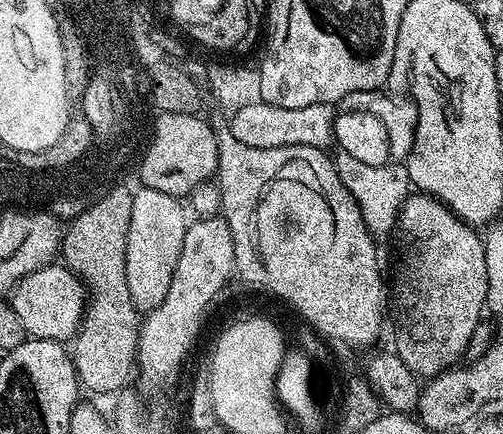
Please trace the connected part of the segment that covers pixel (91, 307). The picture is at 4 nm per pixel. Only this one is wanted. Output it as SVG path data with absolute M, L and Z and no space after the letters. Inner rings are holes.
M95 204L89 205L89 209L85 209L70 222L66 224L65 230L62 232L61 244L61 259L62 262L69 268L78 279L83 280L84 286L89 292L87 306L83 312L83 321L79 324L78 331L73 336L73 342L69 347L69 354L71 360L75 362L75 373L79 377L82 390L84 392L92 391L95 395L111 395L114 391L119 391L127 383L127 378L132 378L133 372L137 367L137 352L139 350L139 328L141 326L140 312L136 311L133 301L129 297L129 281L125 277L125 257L127 256L127 238L129 237L129 224L128 223L97 223L97 207Z

